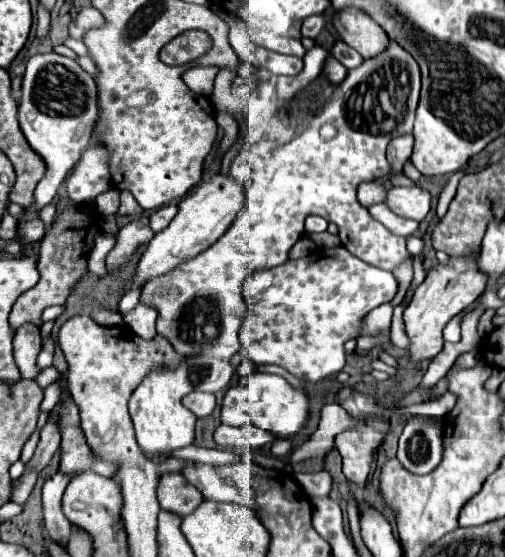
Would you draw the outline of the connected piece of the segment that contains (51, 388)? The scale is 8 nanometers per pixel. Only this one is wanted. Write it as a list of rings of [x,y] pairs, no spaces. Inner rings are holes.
[[[57,382],[49,384],[49,386],[45,388],[45,400],[43,400],[43,404],[41,404],[41,410],[45,410],[45,412],[53,410],[55,404],[59,402],[59,398],[61,398],[61,386],[59,386]]]

